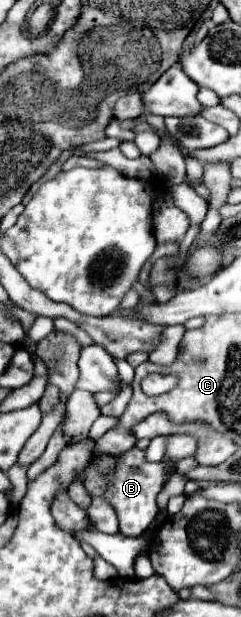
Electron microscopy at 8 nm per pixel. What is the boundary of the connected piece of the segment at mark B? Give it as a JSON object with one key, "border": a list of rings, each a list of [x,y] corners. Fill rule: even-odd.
{"border":[[[129,449],[123,455],[117,457],[119,463],[115,467],[115,475],[111,477],[111,487],[105,491],[105,499],[115,507],[119,517],[121,533],[125,535],[141,535],[147,531],[151,521],[157,515],[157,503],[155,497],[163,489],[163,485],[169,479],[169,465],[167,463],[147,463],[143,449]]]}

